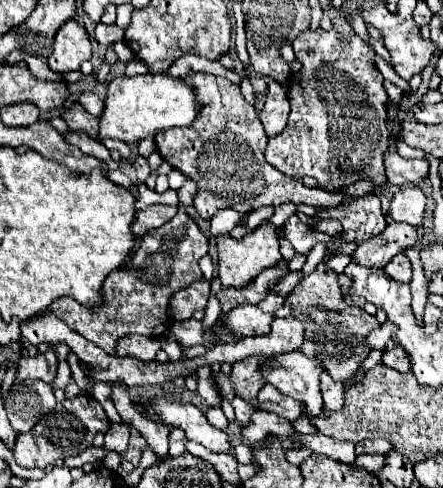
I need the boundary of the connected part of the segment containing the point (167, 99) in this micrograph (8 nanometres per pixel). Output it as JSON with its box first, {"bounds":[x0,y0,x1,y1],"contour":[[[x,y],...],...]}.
{"bounds":[100,73,200,143],"contour":[[[168,73],[118,77],[108,85],[108,99],[100,117],[100,139],[112,137],[124,143],[134,143],[154,137],[170,127],[188,127],[196,119],[198,111],[200,107],[194,89],[180,77]]]}

